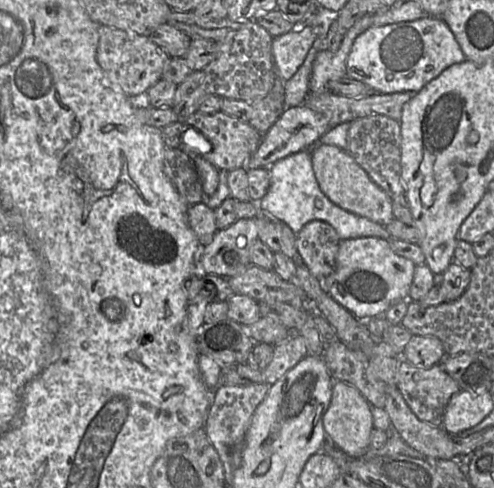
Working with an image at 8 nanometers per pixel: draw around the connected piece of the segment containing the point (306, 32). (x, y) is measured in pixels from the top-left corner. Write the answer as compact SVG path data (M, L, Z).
M299 25L296 30L273 37L272 56L275 76L289 80L304 62L316 35L311 26Z

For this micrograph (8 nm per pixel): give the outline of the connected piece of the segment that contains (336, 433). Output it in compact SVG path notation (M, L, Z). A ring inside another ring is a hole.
M334 380L330 405L323 415L326 436L346 455L352 458L363 456L370 449L370 437L373 425L371 405L353 385Z

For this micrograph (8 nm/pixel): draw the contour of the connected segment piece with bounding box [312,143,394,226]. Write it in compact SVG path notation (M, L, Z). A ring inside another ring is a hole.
M317 143L312 147L312 165L320 189L339 207L383 226L394 219L392 199L371 180L347 150Z

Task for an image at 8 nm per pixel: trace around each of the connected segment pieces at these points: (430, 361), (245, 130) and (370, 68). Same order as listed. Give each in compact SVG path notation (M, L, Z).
M413 335L402 352L403 360L423 368L441 363L446 356L442 342L435 336Z
M218 111L213 114L196 112L189 116L185 125L195 129L205 139L205 144L210 144L208 152L201 152L201 156L215 166L218 170L231 171L245 167L251 156L257 151L264 135L261 135L247 122L226 113Z
M425 16L414 21L371 27L358 35L346 60L346 74L369 86L373 93L418 92L446 68L465 60L467 58L449 26L441 18Z

